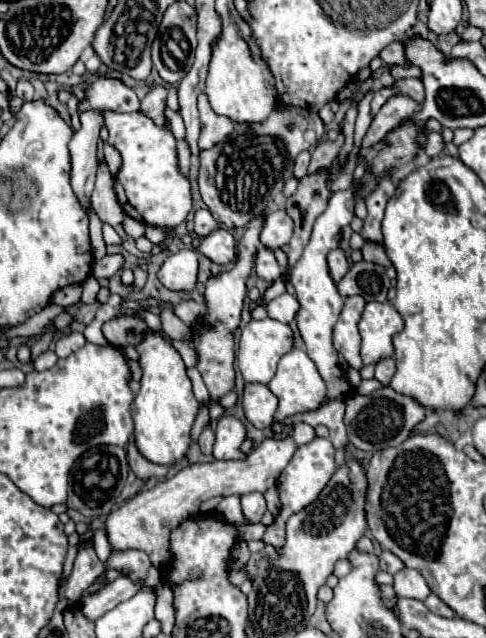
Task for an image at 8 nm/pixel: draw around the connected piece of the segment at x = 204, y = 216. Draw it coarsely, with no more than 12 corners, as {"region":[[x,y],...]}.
{"region":[[207,209],[195,213],[195,235],[207,237],[219,227]]}

